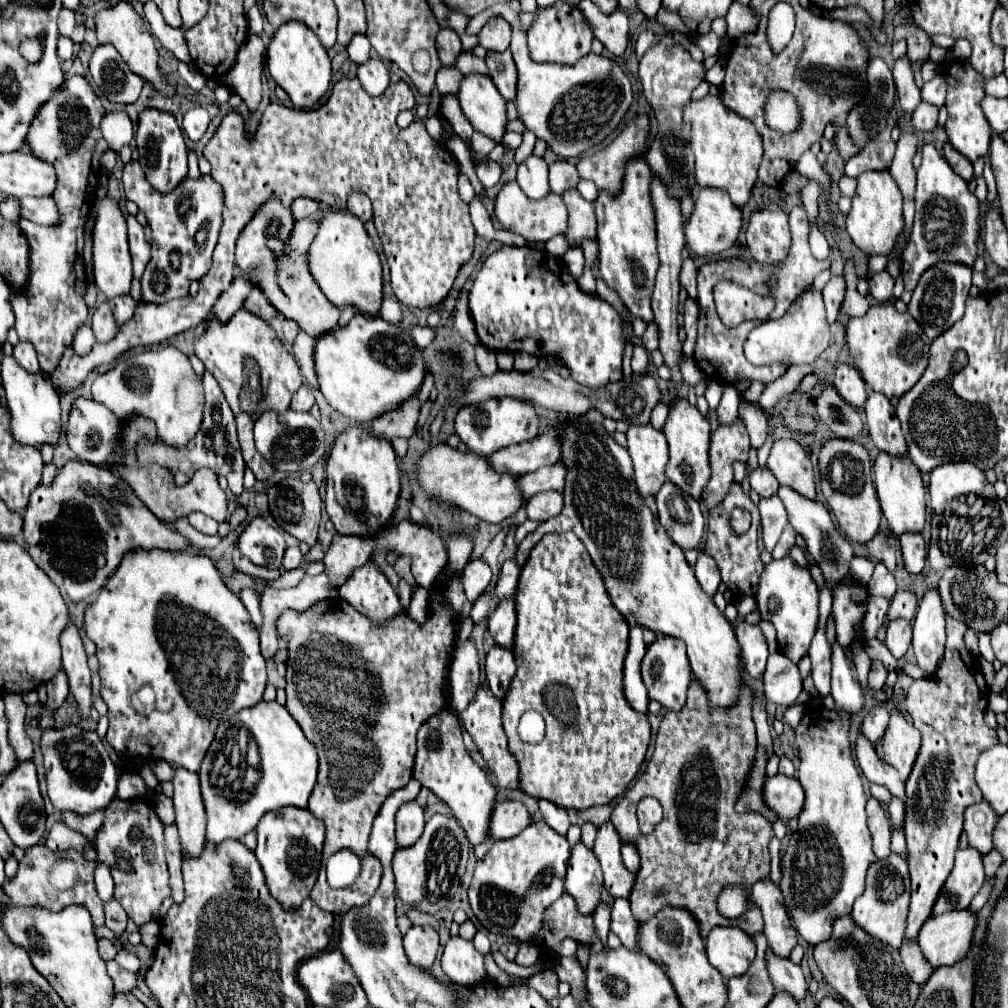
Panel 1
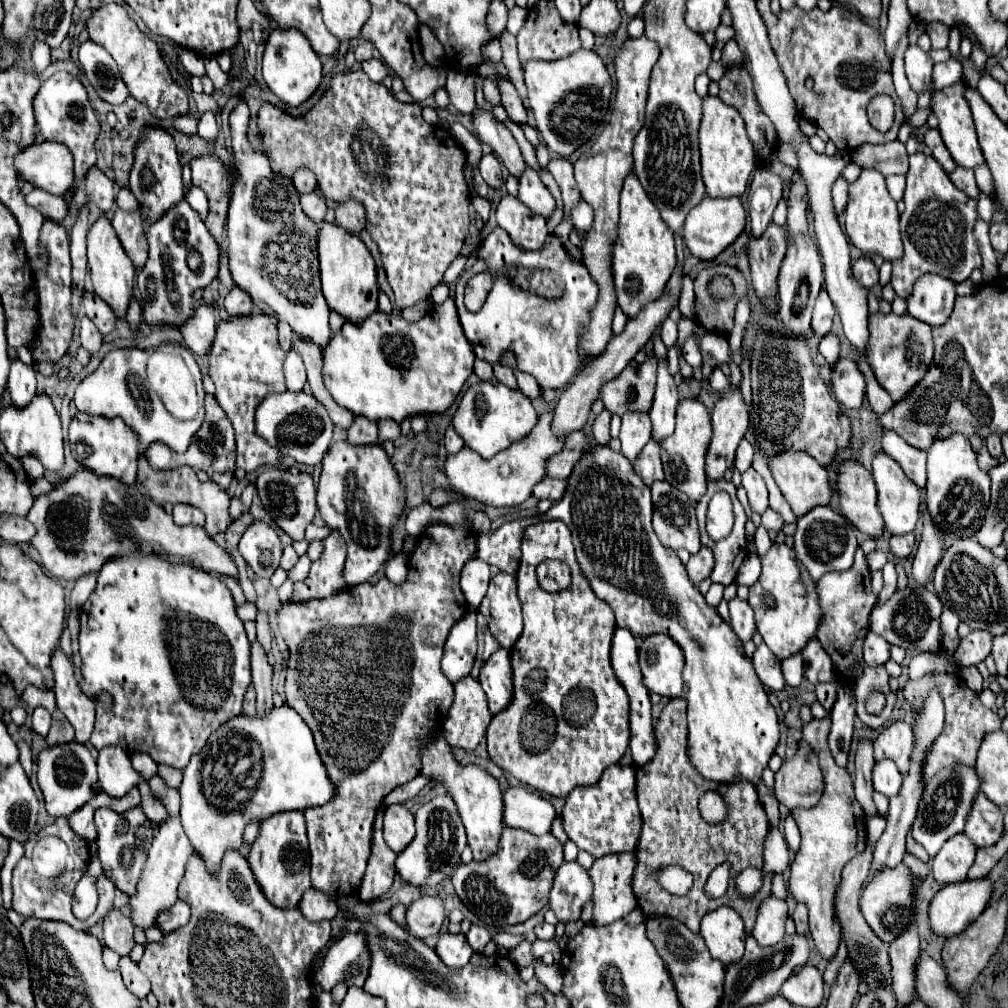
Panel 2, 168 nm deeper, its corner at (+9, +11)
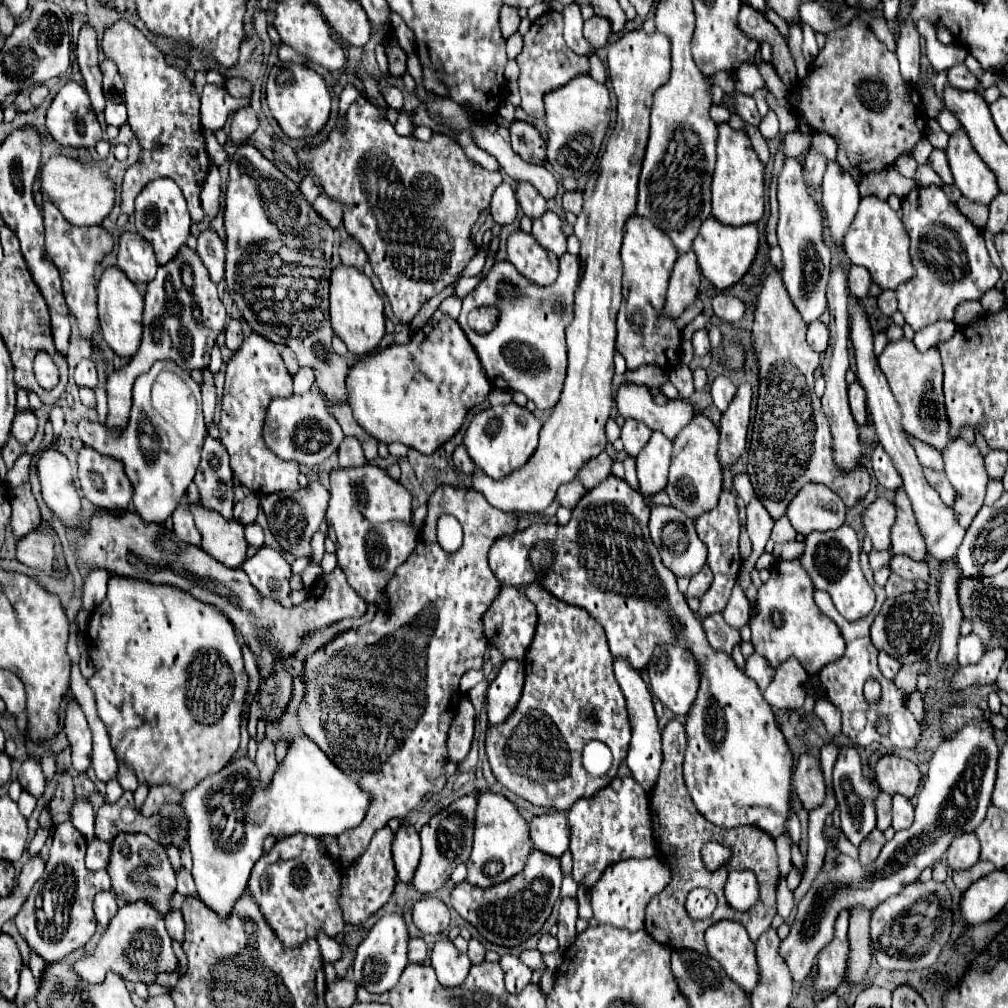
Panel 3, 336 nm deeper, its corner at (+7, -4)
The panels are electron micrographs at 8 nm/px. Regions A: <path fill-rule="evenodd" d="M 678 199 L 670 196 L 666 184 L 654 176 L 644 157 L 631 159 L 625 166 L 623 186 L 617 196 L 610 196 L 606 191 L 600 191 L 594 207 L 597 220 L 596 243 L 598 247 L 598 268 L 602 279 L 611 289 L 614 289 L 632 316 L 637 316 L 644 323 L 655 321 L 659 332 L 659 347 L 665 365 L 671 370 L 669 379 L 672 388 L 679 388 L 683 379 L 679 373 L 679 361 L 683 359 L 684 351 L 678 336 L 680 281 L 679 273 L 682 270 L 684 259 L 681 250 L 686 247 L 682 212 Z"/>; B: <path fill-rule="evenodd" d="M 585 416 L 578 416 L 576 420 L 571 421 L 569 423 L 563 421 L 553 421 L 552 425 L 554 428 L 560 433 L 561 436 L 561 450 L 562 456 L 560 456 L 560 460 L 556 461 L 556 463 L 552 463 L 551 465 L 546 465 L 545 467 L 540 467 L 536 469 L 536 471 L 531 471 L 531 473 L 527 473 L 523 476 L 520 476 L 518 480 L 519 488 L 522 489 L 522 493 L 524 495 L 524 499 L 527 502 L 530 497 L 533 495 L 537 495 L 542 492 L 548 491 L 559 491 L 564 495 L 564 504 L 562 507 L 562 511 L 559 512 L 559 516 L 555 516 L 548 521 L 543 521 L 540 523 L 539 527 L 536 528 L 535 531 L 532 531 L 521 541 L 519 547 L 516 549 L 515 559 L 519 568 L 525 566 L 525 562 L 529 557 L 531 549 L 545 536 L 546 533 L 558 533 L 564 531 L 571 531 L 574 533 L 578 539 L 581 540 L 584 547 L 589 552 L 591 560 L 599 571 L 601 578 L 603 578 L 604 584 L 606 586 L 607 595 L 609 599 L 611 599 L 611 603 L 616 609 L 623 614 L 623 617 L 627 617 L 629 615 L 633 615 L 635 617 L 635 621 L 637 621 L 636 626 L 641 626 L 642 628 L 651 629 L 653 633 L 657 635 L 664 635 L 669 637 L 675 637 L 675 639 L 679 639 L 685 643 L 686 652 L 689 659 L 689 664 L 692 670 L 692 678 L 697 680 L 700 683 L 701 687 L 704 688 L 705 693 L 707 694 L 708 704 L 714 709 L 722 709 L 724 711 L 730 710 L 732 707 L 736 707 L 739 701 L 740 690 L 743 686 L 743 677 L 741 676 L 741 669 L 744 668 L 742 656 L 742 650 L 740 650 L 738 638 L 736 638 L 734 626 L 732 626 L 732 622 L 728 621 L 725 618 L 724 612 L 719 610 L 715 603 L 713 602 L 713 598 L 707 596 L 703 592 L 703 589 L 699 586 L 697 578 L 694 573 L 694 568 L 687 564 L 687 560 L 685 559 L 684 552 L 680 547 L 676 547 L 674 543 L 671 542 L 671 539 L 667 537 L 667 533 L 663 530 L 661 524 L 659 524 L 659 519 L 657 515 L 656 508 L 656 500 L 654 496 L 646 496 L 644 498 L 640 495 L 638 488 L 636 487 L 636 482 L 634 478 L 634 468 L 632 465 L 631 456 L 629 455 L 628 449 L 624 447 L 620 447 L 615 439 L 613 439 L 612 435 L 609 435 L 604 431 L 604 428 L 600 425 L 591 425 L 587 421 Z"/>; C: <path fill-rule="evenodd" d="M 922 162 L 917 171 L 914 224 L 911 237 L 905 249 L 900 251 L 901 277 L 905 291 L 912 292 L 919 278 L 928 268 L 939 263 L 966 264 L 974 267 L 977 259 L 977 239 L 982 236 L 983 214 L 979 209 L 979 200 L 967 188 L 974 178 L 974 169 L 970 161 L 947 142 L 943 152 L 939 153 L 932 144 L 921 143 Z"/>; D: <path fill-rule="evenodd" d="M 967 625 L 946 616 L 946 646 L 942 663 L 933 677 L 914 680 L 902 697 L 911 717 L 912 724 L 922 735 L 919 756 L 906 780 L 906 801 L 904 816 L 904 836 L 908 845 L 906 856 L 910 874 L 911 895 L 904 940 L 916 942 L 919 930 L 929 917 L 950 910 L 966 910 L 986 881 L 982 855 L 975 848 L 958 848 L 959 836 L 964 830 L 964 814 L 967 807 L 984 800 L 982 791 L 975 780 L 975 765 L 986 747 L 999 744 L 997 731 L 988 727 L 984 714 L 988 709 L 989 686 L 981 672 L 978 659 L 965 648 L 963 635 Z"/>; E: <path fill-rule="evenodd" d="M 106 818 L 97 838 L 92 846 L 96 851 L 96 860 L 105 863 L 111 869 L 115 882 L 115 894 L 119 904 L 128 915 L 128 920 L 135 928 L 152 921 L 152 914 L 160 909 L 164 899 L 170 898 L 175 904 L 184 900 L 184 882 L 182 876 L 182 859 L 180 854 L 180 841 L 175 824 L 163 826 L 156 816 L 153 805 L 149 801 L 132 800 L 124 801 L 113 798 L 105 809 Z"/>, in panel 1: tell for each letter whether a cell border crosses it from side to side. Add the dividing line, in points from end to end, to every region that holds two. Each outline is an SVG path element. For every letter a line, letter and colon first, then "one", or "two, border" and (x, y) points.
A: two, border (653, 175), (650, 197), (655, 215), (655, 246), (659, 260), (650, 299), (654, 319)
B: two, border (559, 460), (566, 471), (562, 492)
C: two, border (942, 153), (950, 168), (967, 182)
D: two, border (958, 848), (951, 870), (931, 907), (932, 915)
E: two, border (164, 826), (163, 852), (168, 868), (170, 897)

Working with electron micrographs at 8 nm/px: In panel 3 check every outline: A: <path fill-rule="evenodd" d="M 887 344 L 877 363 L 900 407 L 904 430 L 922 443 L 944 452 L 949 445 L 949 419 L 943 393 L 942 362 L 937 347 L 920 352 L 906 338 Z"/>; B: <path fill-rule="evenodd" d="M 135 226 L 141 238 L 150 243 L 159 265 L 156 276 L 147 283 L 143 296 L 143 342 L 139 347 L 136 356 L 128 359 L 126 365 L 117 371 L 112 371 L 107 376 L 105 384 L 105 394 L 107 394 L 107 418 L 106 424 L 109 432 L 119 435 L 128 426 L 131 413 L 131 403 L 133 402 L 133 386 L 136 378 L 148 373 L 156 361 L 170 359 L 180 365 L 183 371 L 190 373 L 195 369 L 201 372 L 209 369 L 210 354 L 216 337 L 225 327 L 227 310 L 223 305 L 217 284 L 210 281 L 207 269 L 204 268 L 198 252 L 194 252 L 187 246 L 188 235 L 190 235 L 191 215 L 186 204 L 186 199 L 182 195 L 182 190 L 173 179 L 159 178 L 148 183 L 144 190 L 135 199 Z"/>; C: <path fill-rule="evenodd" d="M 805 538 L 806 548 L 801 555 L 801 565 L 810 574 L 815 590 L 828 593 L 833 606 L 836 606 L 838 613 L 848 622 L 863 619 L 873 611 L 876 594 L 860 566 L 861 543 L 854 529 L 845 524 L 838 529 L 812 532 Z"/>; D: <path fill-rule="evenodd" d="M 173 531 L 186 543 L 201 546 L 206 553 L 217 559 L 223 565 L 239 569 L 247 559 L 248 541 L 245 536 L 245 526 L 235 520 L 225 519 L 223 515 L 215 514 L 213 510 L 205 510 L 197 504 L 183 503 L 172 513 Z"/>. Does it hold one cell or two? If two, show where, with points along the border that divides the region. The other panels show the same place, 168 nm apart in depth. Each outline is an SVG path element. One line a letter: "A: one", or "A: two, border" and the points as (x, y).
A: one
B: two, border (186, 245), (170, 261), (159, 266)
C: one
D: two, border (186, 503), (185, 505), (190, 510), (194, 524), (200, 533), (201, 545)

